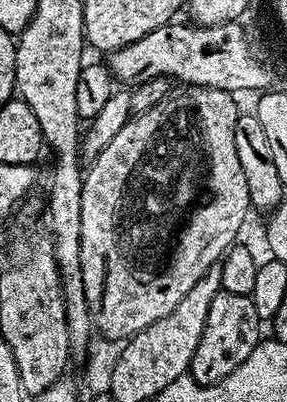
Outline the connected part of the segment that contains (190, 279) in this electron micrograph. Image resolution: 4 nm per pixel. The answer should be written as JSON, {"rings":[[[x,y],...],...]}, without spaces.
{"rings":[[[208,86],[175,87],[152,110],[131,115],[130,120],[100,150],[98,156],[93,157],[91,168],[85,169],[82,177],[82,197],[80,198],[80,262],[84,274],[84,294],[88,302],[90,317],[94,323],[95,333],[100,337],[107,336],[110,340],[125,342],[130,337],[140,334],[144,326],[152,326],[164,318],[164,314],[172,314],[176,306],[184,299],[184,294],[204,278],[209,268],[215,267],[226,255],[227,248],[231,247],[239,239],[238,231],[246,220],[246,215],[252,212],[250,199],[248,198],[248,182],[244,182],[244,170],[240,170],[240,157],[236,154],[236,122],[240,115],[238,104],[231,93],[224,90],[216,90]]]}

